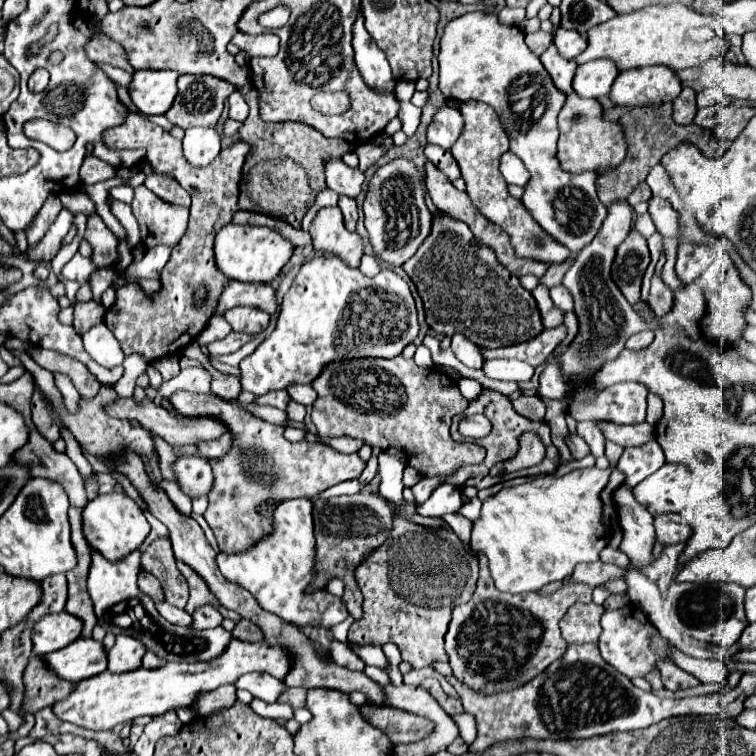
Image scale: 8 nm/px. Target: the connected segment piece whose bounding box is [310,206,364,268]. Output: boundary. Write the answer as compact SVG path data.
M338 206L322 208L316 214L316 218L310 224L310 236L314 240L314 250L336 254L348 266L360 266L360 258L364 254L362 238L344 228Z

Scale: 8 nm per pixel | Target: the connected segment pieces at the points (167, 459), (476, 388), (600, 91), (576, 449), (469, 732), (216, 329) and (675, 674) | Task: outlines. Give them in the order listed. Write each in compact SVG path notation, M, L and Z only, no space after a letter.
M153 434L153 440L160 457L160 470L165 480L177 483L172 465L177 460L176 449L170 446L163 438Z
M463 378L458 381L461 394L468 400L475 399L481 392L482 386L473 379Z
M610 58L592 60L576 68L572 88L582 98L600 98L610 92L610 86L616 80L616 76L618 76L618 68Z
M568 434L568 436L566 436L566 444L568 444L568 448L570 448L574 460L582 460L584 456L590 454L588 444L586 444L584 438L580 438L578 434Z
M460 712L460 714L454 714L452 718L454 718L454 722L456 722L456 726L458 726L460 736L464 738L464 742L470 744L476 738L476 720L472 718L472 714Z
M214 316L214 318L208 322L208 326L196 336L196 342L198 342L200 346L204 346L204 344L210 344L210 342L214 342L214 340L220 340L220 338L228 336L230 332L232 332L230 324L228 324L222 316Z
M664 660L658 664L662 682L668 690L680 690L680 688L692 688L696 686L696 678L684 670L680 670L672 660Z

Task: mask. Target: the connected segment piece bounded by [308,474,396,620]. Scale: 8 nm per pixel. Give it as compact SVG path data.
M376 474L368 482L368 486L354 496L340 496L340 498L314 502L316 578L312 580L312 586L308 586L308 592L312 592L312 588L324 588L332 578L340 578L344 582L342 598L348 614L354 620L362 616L362 594L356 584L354 572L368 558L368 554L376 550L376 546L382 546L382 542L388 538L392 530L392 520L396 516L394 508L378 494L378 484L380 484L380 476Z

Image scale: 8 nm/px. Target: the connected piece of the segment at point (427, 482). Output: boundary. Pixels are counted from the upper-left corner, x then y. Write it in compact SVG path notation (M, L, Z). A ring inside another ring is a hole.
M432 476L432 478L422 478L414 488L412 488L412 492L414 492L414 496L416 496L416 500L418 500L418 504L424 503L428 500L428 496L440 486L444 482L444 476Z

